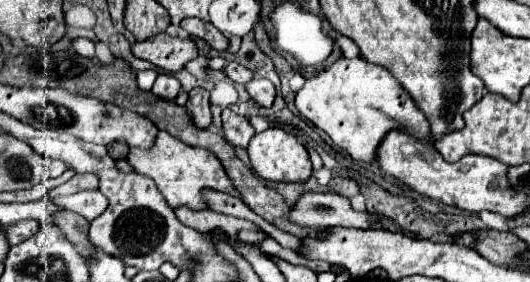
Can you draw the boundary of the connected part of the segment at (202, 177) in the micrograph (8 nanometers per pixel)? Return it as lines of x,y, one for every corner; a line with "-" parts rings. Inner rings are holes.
159,132
155,136
155,142
153,142
151,148
131,148
131,154
127,154
125,160
127,162
131,160
131,166
133,166
135,172
145,174
145,176
155,180
159,192
165,196
165,200
171,204
171,208
189,206
191,210
205,210
207,200
201,194
205,188
241,198
239,192
235,190
233,182
225,174
223,164
213,156
213,152
203,150
203,148
187,146
181,140
175,140
167,132

